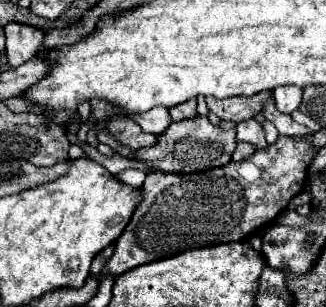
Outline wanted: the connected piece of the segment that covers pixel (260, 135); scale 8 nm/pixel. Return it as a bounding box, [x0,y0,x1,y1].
[236,119,268,149]

